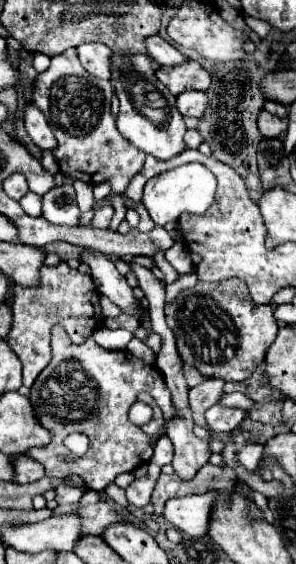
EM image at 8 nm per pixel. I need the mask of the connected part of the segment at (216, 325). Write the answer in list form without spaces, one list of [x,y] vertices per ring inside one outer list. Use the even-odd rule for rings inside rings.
[[[239,278],[233,280],[223,280],[223,282],[197,282],[193,288],[187,288],[179,292],[177,300],[173,304],[165,306],[165,318],[167,326],[173,330],[177,338],[177,350],[183,360],[197,366],[201,374],[209,378],[223,378],[225,382],[243,382],[247,380],[255,368],[263,362],[267,350],[271,348],[273,340],[277,338],[277,320],[273,316],[271,304],[259,306],[249,300],[249,290],[245,282]]]

